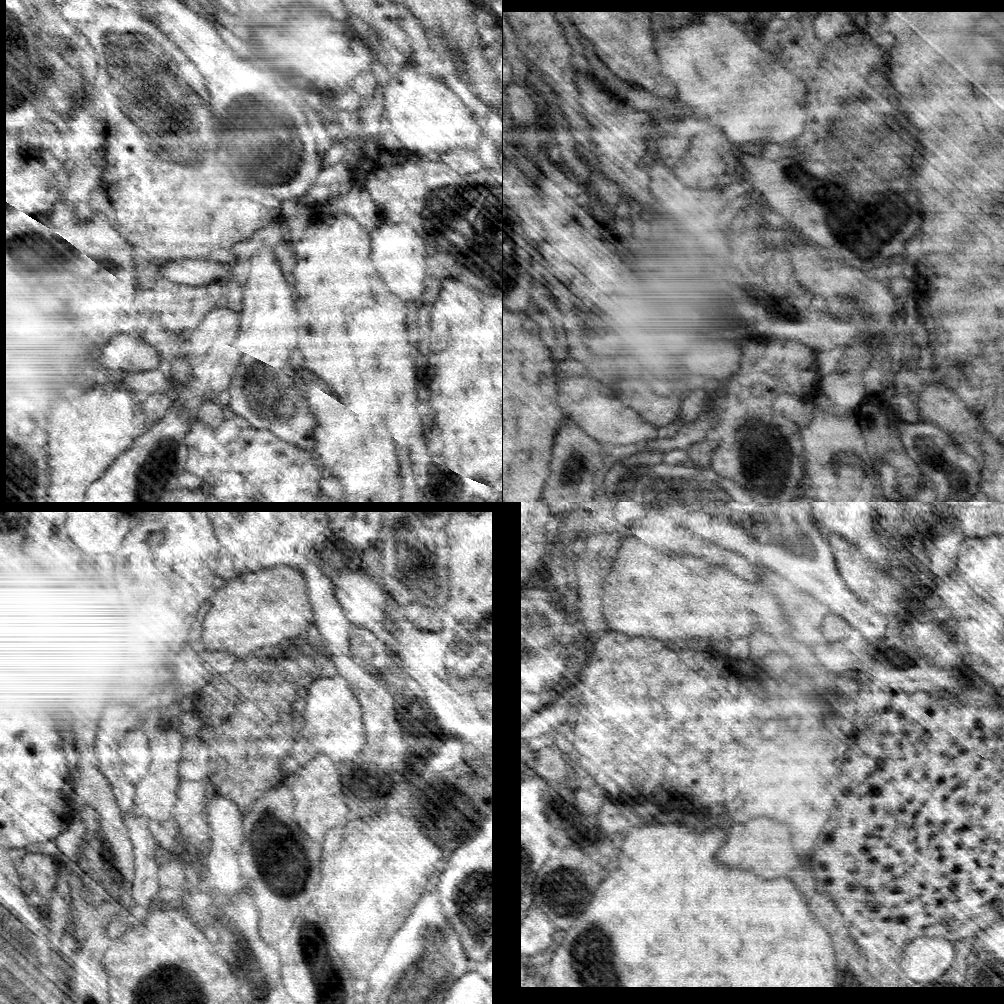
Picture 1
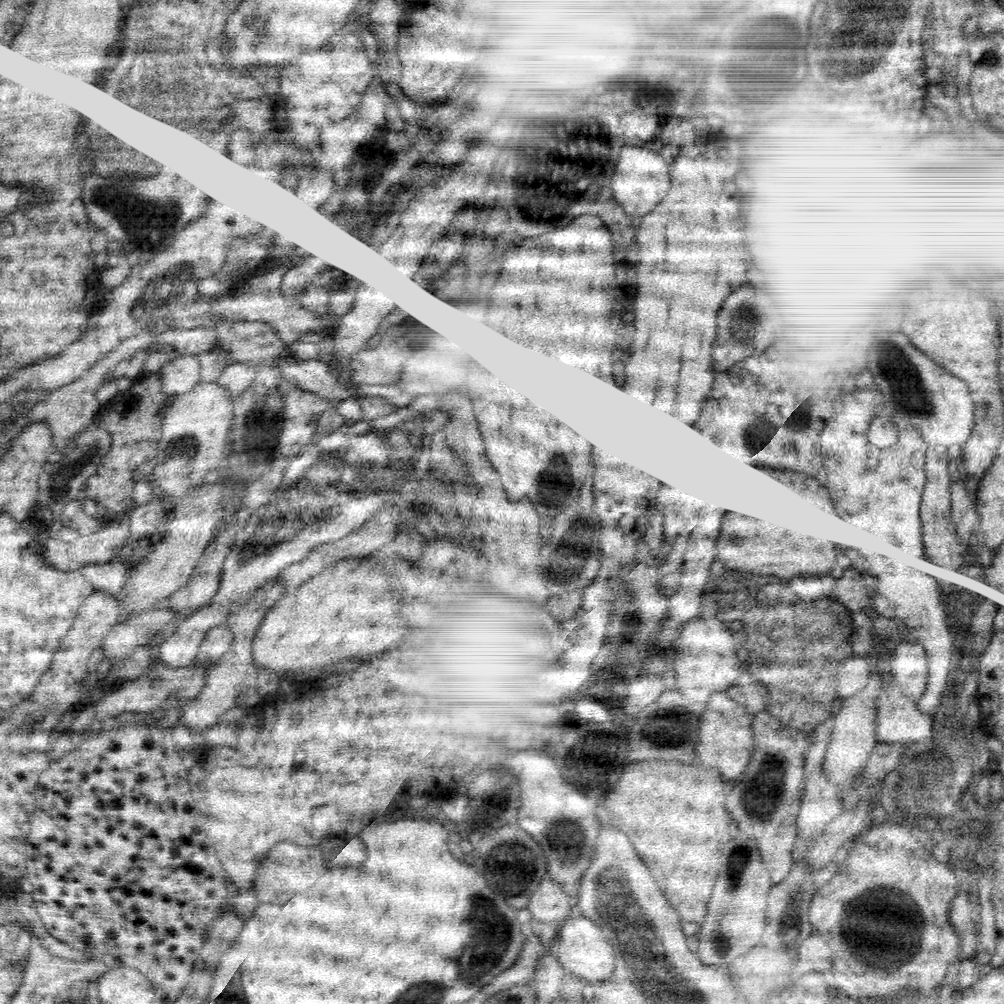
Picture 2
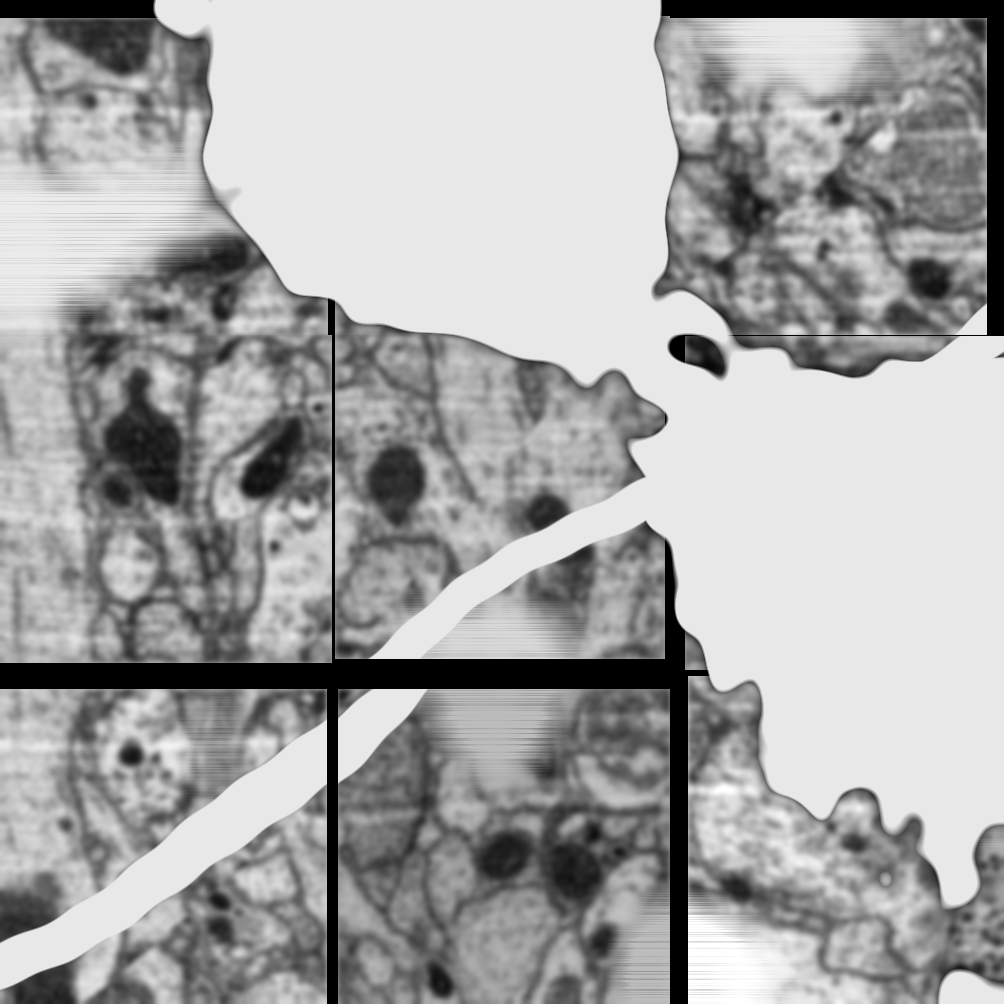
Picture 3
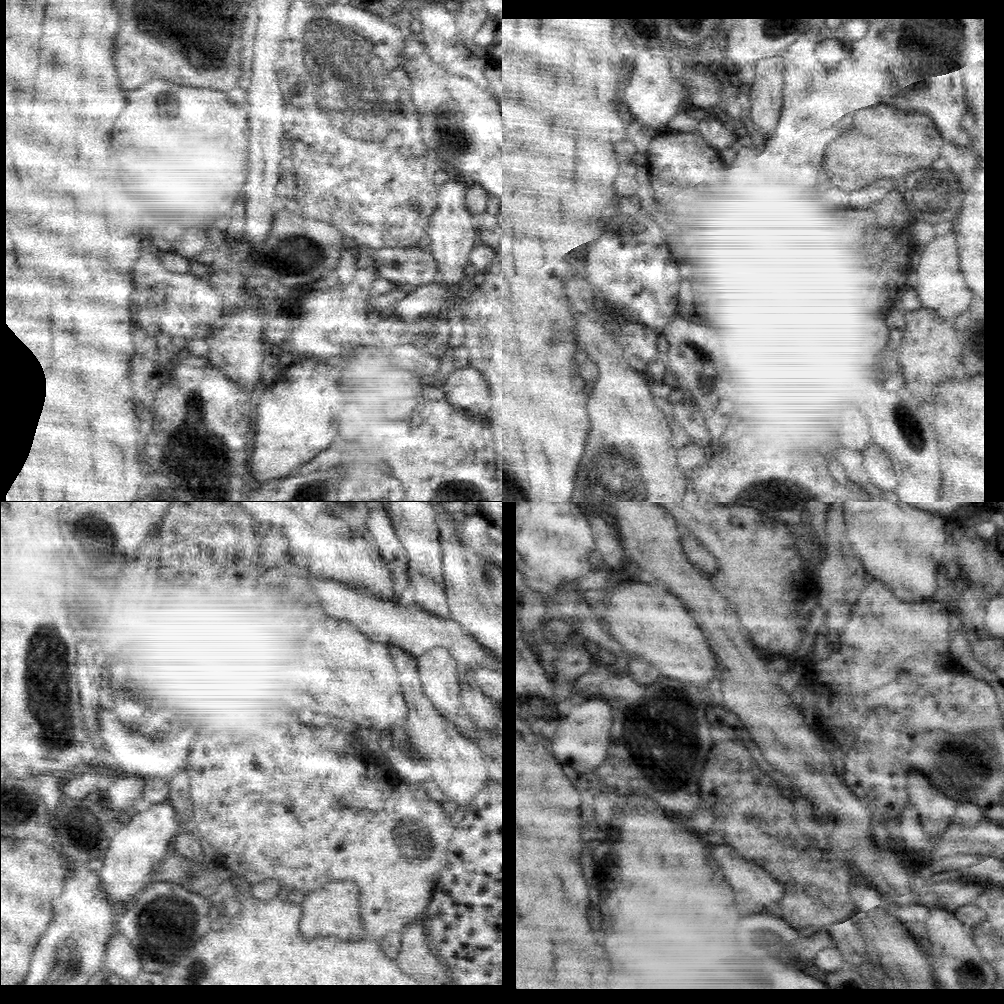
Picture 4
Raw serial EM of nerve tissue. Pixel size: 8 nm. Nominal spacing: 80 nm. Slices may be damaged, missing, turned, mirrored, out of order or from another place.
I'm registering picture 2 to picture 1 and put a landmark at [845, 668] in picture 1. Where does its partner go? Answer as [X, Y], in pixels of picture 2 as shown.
[180, 702]

